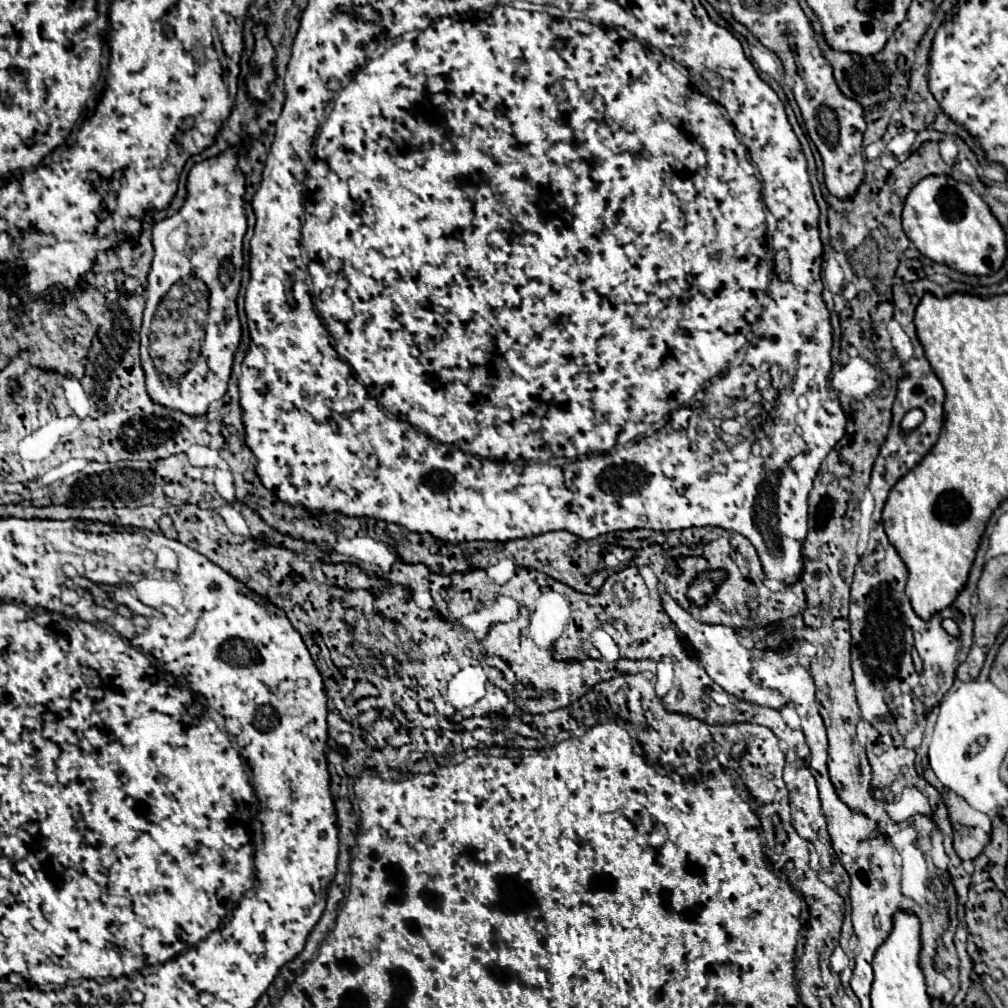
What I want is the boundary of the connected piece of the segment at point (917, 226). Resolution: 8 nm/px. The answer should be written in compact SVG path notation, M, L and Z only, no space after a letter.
M948 175L922 179L906 197L902 213L904 233L916 249L936 263L944 263L966 275L992 275L1006 259L1006 235L988 205L968 183Z

